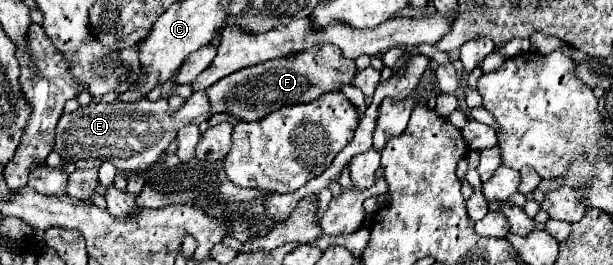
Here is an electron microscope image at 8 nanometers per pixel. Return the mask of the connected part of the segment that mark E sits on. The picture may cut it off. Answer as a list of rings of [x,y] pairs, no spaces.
[[[205,90],[193,92],[193,96],[175,112],[169,112],[167,98],[159,98],[157,102],[151,102],[147,98],[139,98],[135,102],[103,102],[101,106],[81,106],[71,114],[61,114],[59,124],[55,128],[55,152],[65,160],[65,164],[73,168],[99,168],[103,162],[111,162],[119,174],[143,174],[147,172],[159,158],[165,154],[167,146],[175,140],[179,128],[187,124],[201,124],[211,118],[211,106]]]

